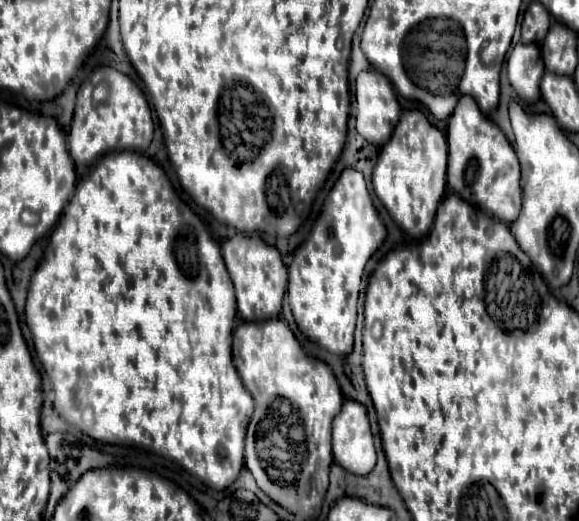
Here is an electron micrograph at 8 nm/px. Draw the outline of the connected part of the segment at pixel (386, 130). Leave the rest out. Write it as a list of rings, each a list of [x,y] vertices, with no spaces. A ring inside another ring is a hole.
[[[376,69],[362,71],[356,77],[356,129],[358,129],[358,133],[366,141],[380,147],[392,135],[392,129],[394,129],[398,117],[400,117],[400,103],[396,99],[396,91],[394,91],[392,83],[388,81],[388,77],[384,77]]]

